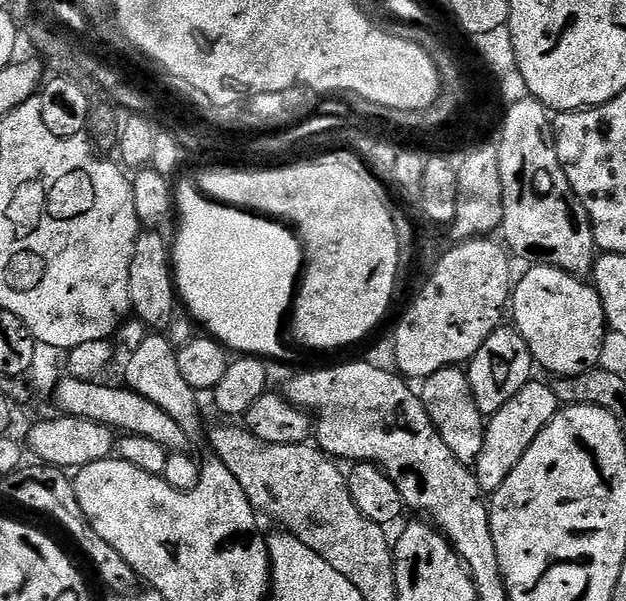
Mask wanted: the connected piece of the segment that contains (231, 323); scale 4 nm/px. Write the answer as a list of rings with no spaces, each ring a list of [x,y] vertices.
[[[194,180],[191,181],[183,181],[180,185],[176,184],[173,189],[173,205],[177,210],[177,217],[179,213],[179,234],[176,235],[175,241],[173,237],[173,272],[175,275],[175,288],[177,290],[178,296],[181,298],[182,304],[183,301],[187,304],[187,309],[192,313],[193,316],[196,317],[197,320],[200,321],[201,324],[204,325],[206,332],[210,334],[210,336],[214,337],[216,341],[219,342],[220,345],[226,347],[228,350],[234,351],[239,355],[250,355],[252,357],[257,357],[260,359],[272,359],[271,357],[279,357],[283,353],[283,325],[285,329],[285,318],[288,316],[289,310],[293,305],[293,298],[297,292],[297,286],[301,280],[301,270],[305,264],[303,259],[303,247],[299,244],[299,238],[295,236],[294,232],[286,224],[280,223],[278,220],[264,217],[262,215],[256,215],[246,209],[236,209],[229,205],[221,205],[218,201],[212,201],[210,197],[207,196],[206,193],[203,193],[199,190],[198,184]]]

